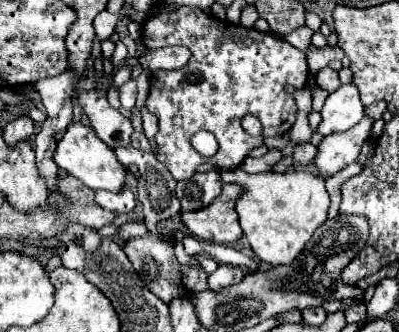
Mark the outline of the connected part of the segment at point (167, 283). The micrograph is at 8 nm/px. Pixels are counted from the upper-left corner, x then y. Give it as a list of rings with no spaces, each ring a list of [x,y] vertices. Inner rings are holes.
[[[147,233],[143,237],[133,237],[127,239],[123,245],[123,251],[127,253],[129,261],[133,263],[135,271],[139,273],[139,277],[145,281],[145,285],[149,287],[151,293],[155,293],[161,301],[169,303],[175,297],[191,297],[193,293],[207,291],[209,283],[207,283],[207,273],[203,269],[193,269],[189,265],[181,265],[175,255],[173,255],[173,247],[165,241],[161,241],[159,237]]]

